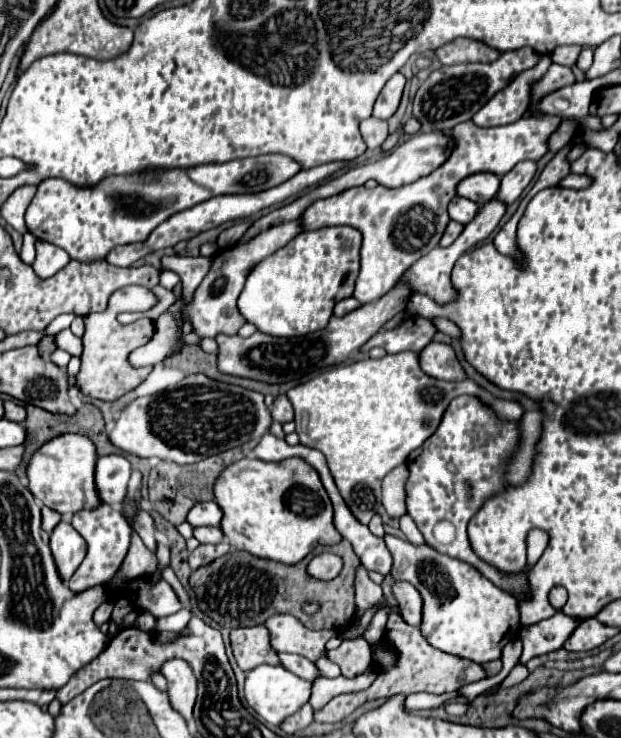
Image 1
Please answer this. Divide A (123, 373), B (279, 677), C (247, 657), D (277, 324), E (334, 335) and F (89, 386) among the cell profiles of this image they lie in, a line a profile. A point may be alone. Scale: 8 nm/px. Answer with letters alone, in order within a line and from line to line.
A F
B
C
D
E

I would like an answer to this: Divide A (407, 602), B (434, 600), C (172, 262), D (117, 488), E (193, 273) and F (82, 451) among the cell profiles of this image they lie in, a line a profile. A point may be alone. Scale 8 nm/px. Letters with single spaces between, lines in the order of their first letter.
A
B
C E
D
F

